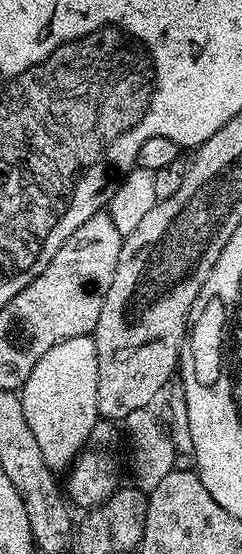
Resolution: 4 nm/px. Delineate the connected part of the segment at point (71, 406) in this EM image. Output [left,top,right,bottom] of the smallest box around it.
[18,334,100,472]

